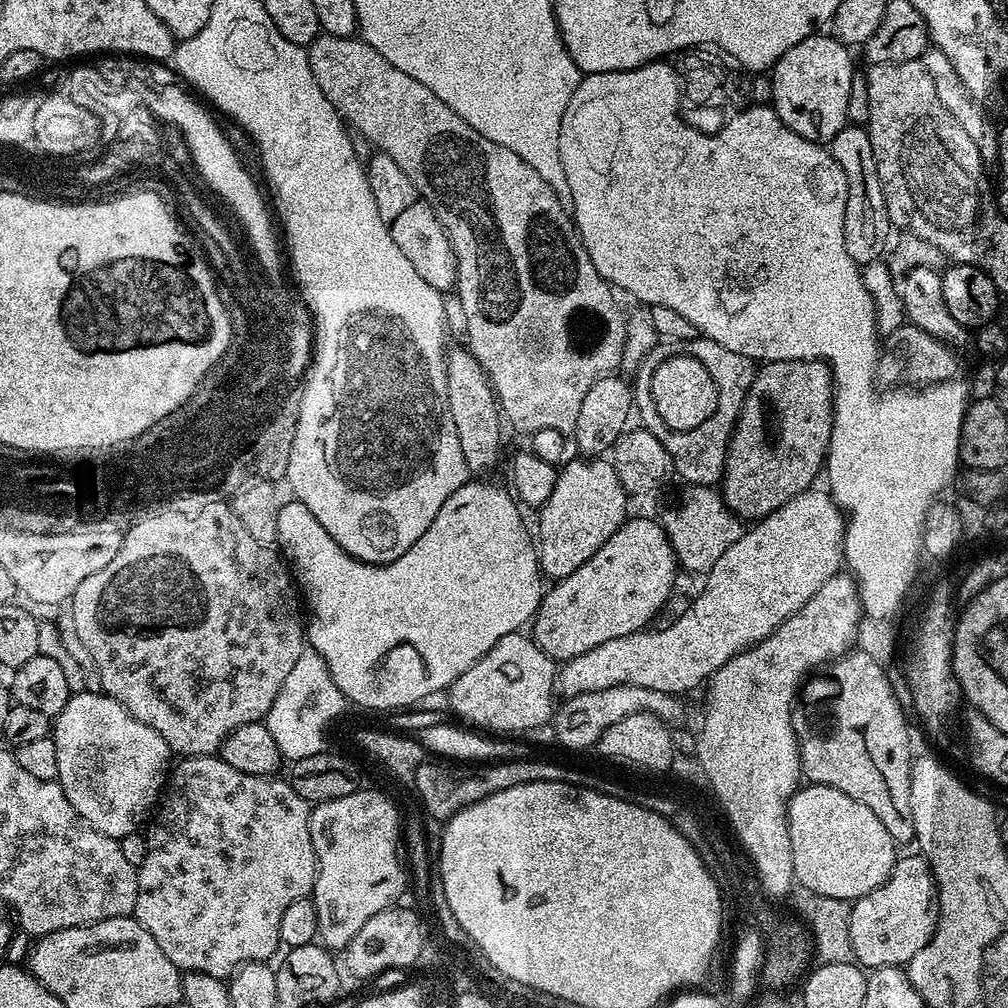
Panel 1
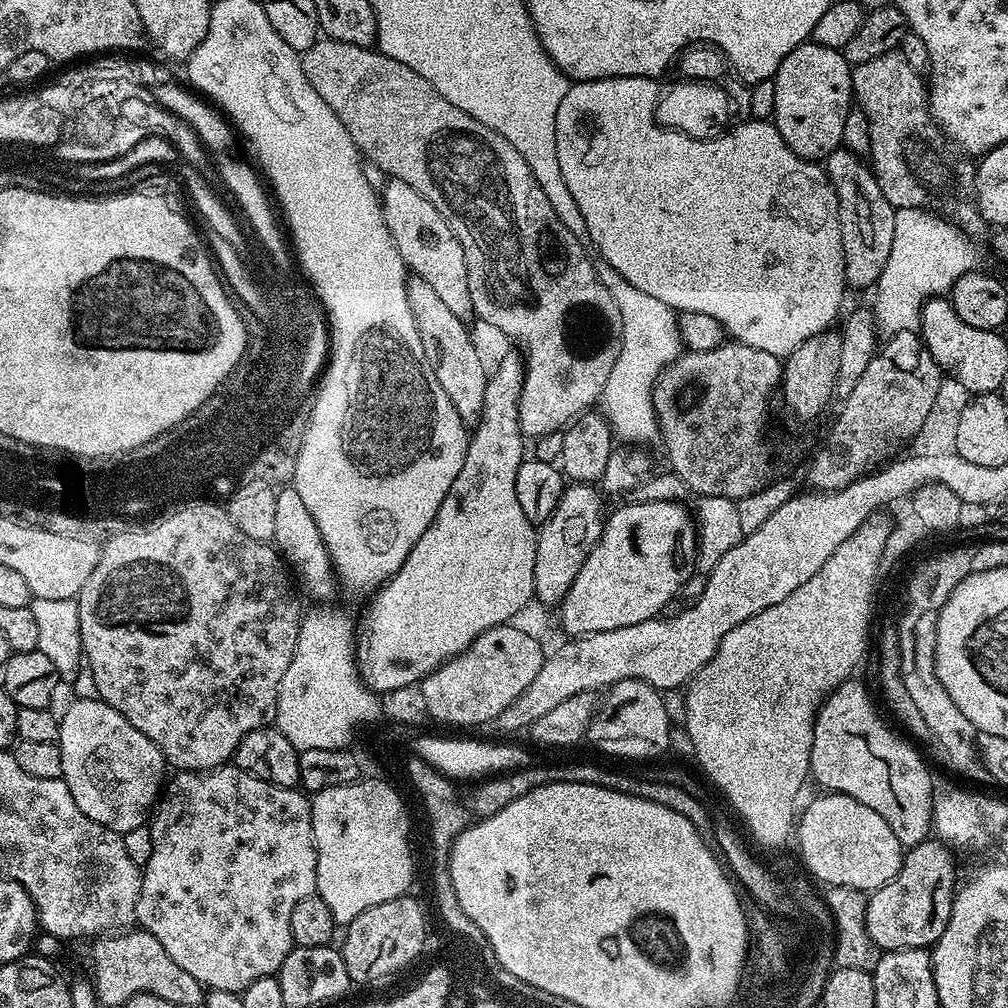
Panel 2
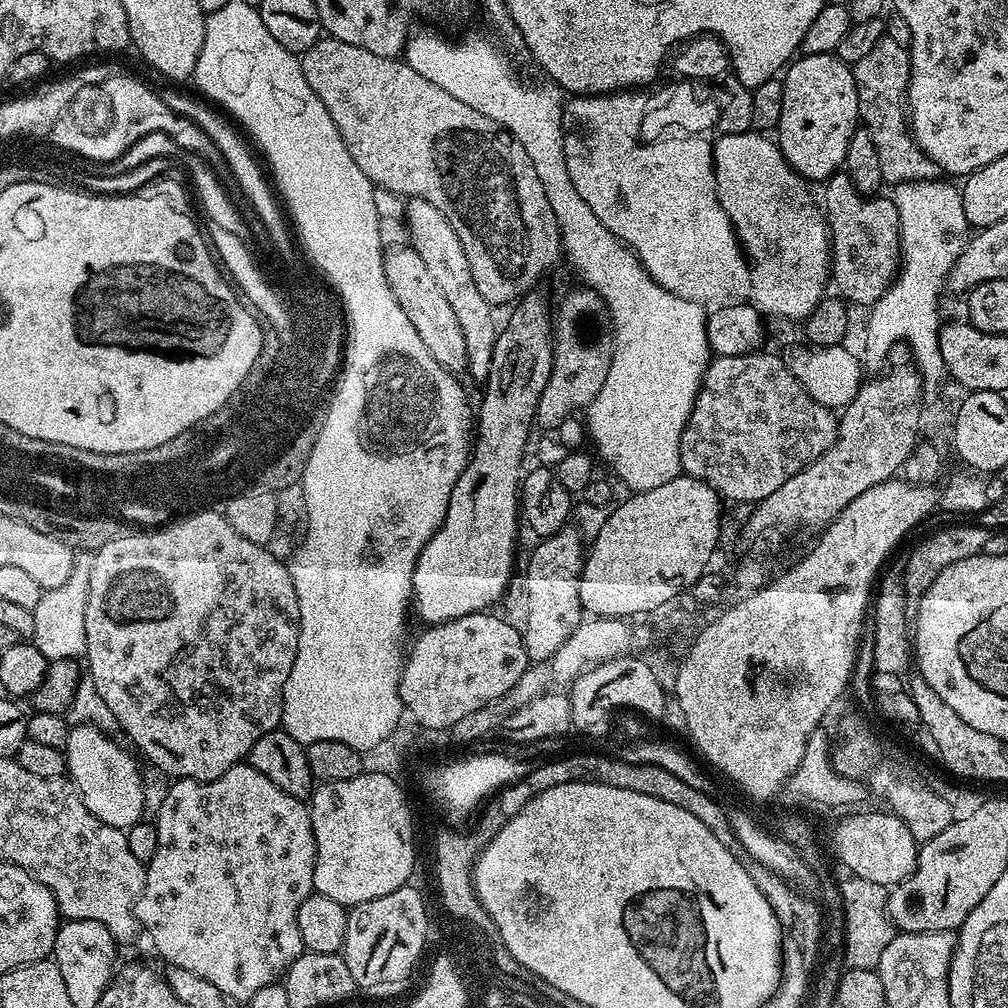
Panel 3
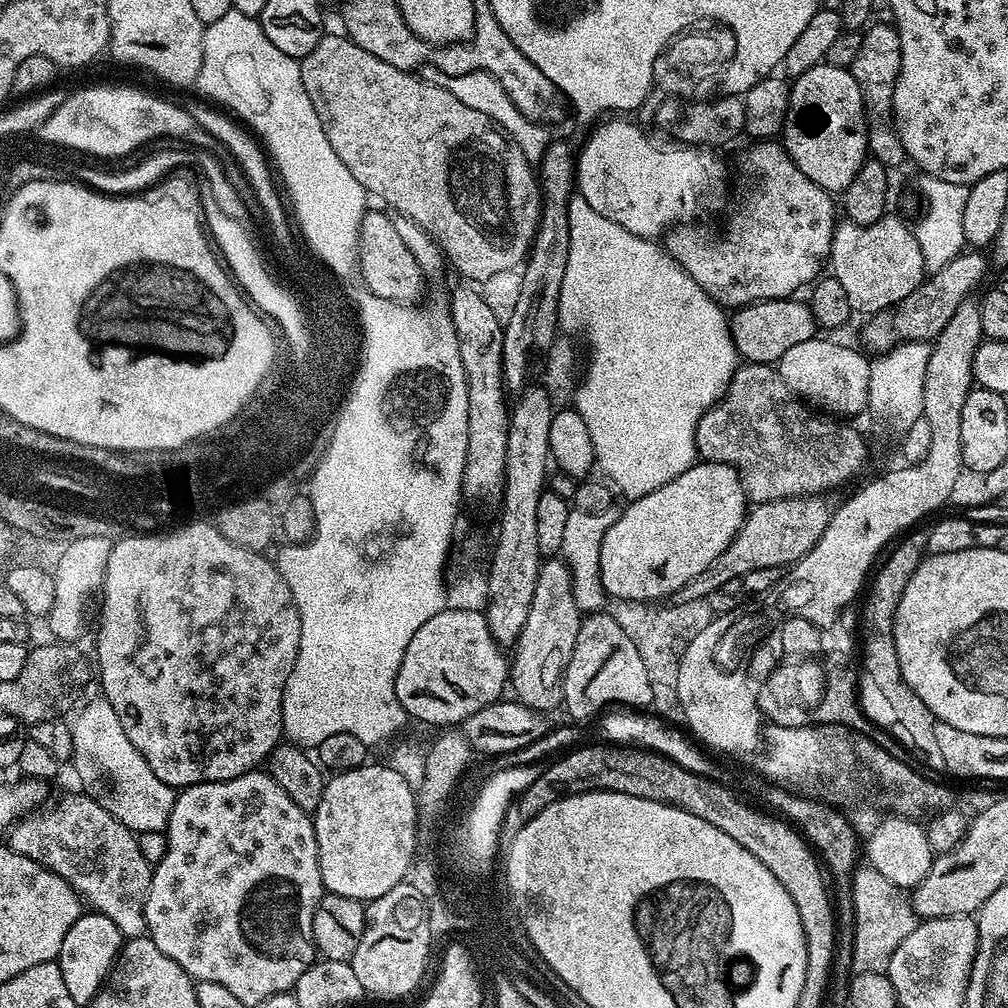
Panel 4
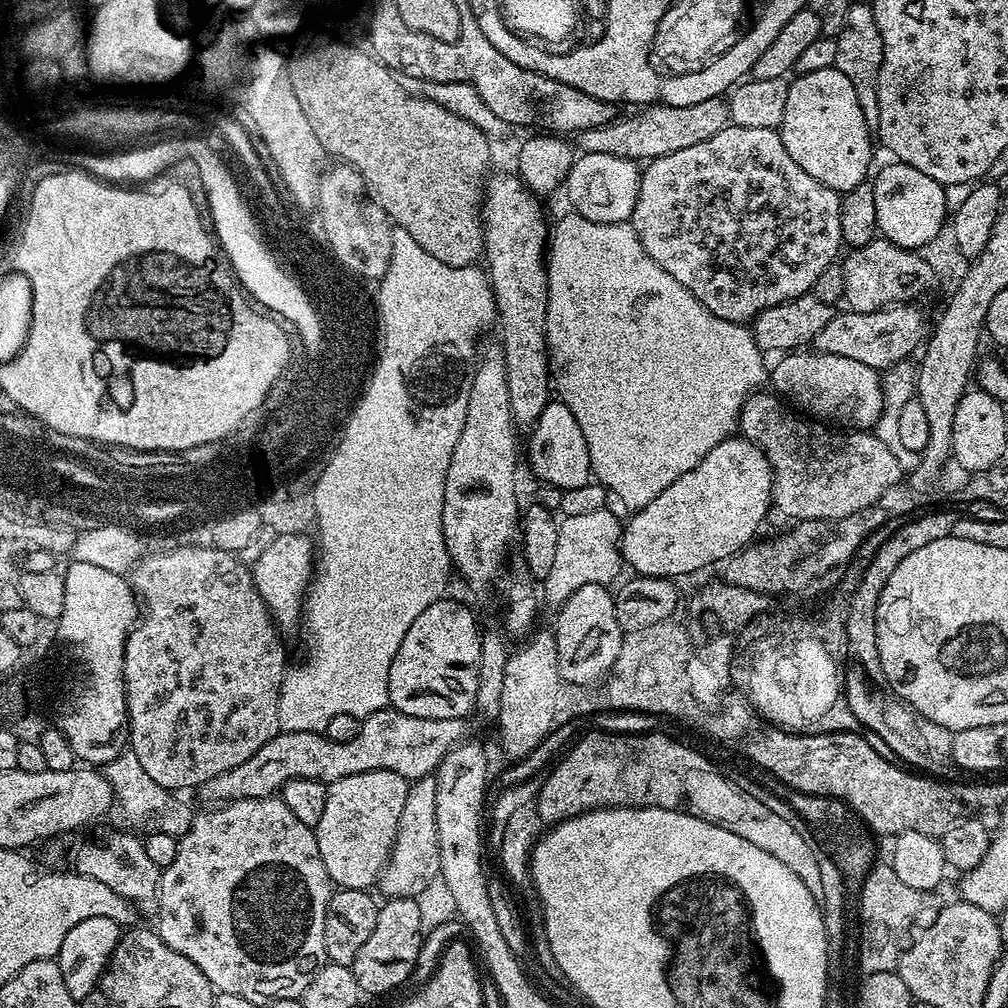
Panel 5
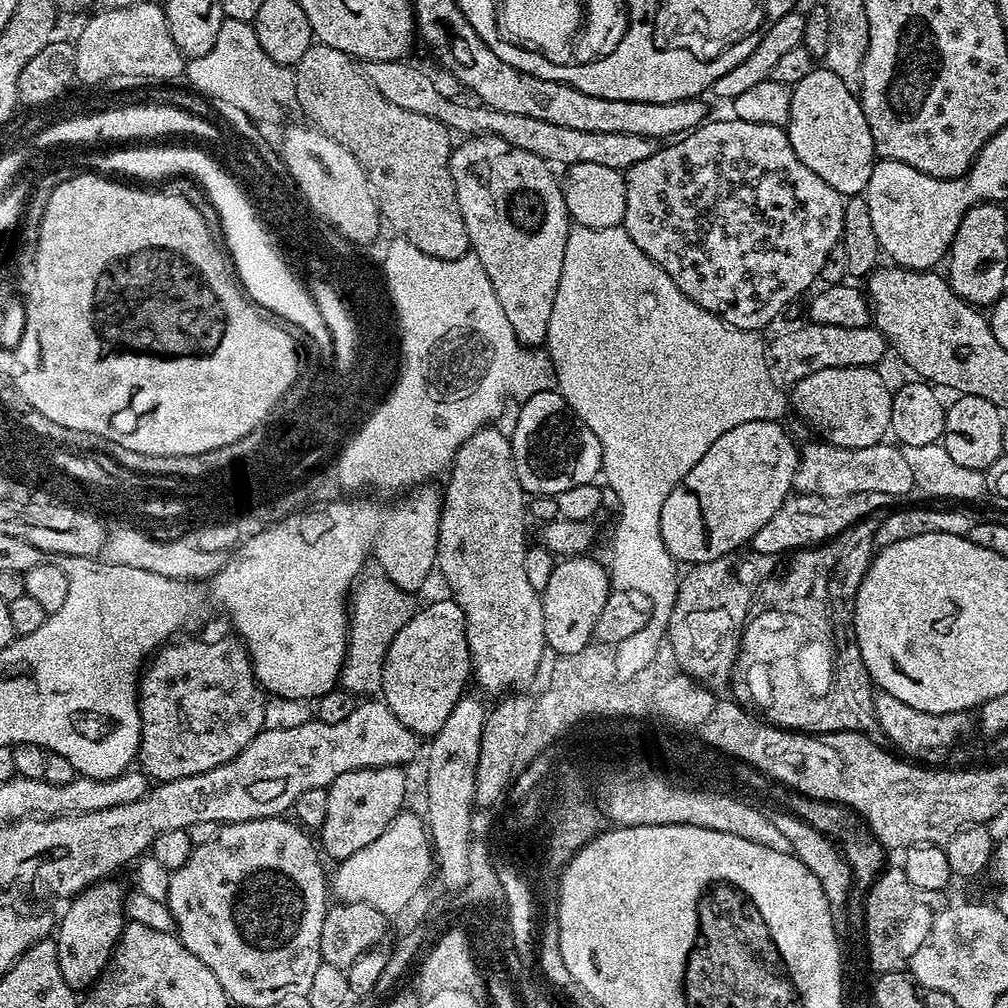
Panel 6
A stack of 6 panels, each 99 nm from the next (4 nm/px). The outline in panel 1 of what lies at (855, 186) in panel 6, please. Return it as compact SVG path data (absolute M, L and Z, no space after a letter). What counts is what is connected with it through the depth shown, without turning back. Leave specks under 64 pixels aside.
M813 34L798 42L798 46L790 46L790 50L786 50L786 54L782 54L775 68L771 69L771 107L776 109L778 118L782 118L782 122L786 122L790 130L794 130L794 134L807 140L830 142L838 134L838 130L842 130L844 125L849 123L848 103L854 69L852 69L852 56L848 53L851 52L849 45L837 40L831 34L820 35L824 34Z

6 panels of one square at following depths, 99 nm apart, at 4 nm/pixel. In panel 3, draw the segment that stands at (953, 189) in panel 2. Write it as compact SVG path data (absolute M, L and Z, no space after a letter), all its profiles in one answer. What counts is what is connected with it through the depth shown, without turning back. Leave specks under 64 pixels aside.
M888 35L881 38L878 46L874 46L874 50L870 50L862 62L851 65L852 77L858 90L860 124L870 130L870 138L874 138L878 162L882 166L882 178L888 186L935 180L941 175L940 167L922 151L910 131L906 101L911 69L909 49L898 46Z

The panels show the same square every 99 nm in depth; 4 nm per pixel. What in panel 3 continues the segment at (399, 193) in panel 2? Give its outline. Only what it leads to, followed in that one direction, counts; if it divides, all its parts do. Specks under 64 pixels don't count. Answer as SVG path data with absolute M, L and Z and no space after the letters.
M419 198L407 201L406 221L408 220L407 243L422 258L426 270L434 277L434 282L442 290L446 302L454 310L454 318L458 318L458 327L462 330L462 339L466 341L467 375L472 375L477 382L488 379L490 374L490 358L494 358L494 342L498 331L498 320L492 317L493 305L482 298L478 285L474 282L474 274L470 274L470 262L466 262L466 250L462 250L462 242L458 242L458 234L454 226L438 210L438 206L430 206L430 202Z

